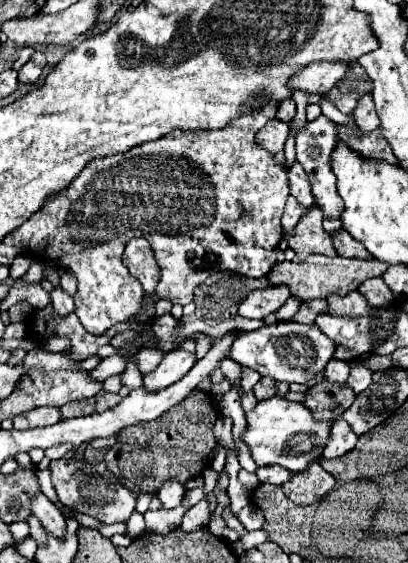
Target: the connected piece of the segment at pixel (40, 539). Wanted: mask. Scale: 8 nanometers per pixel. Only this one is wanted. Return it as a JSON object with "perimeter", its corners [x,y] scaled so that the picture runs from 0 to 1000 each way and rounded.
{"perimeter":[[[76,913],[66,922],[66,929],[71,933],[71,954],[81,956],[93,970],[110,970],[115,964],[115,947],[91,918]]]}

